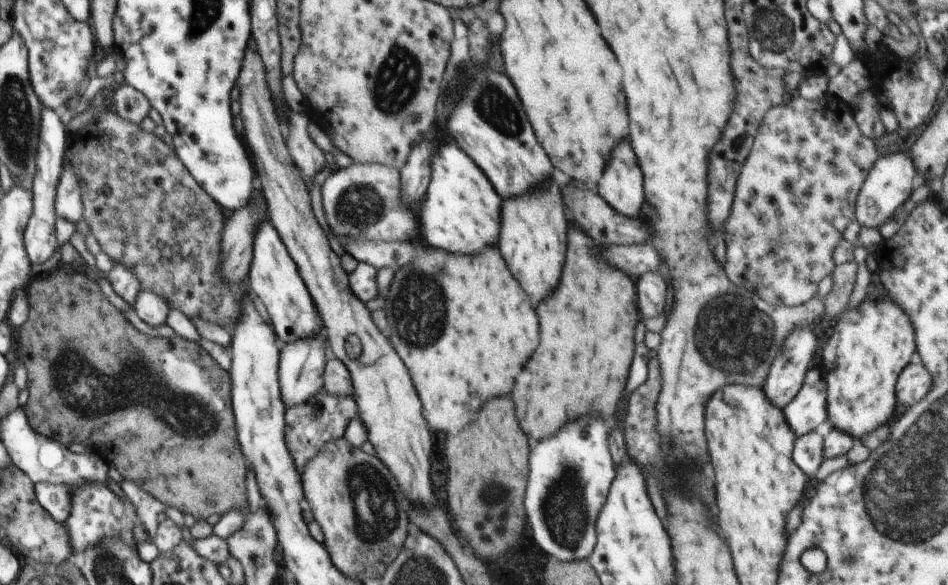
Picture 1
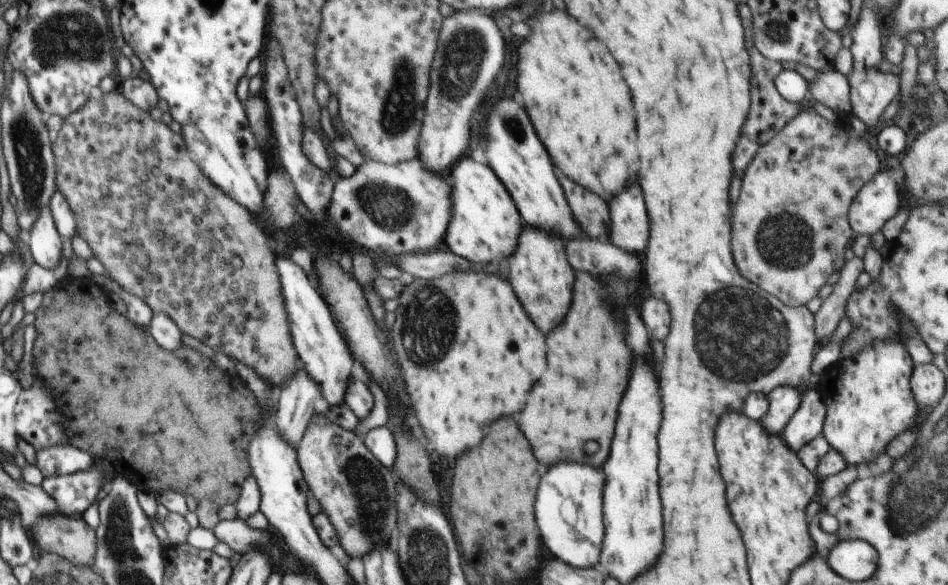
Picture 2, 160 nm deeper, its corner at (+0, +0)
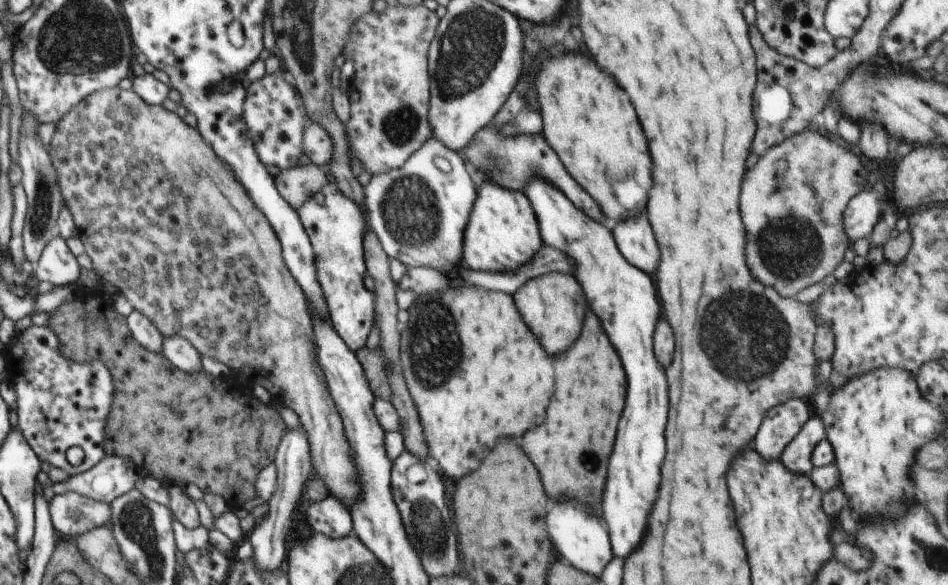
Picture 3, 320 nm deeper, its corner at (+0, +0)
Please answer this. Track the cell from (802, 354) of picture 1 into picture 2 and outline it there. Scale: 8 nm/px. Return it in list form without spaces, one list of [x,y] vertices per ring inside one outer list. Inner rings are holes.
[[[776,386],[774,390],[767,393],[768,412],[761,418],[762,426],[768,434],[779,436],[800,406],[801,392],[792,386]]]

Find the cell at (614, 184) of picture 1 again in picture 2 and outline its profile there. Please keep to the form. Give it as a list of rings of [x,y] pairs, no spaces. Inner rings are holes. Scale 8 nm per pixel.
[[[630,186],[607,203],[610,206],[612,230],[610,240],[614,246],[628,254],[642,254],[648,246],[648,214],[638,186]]]

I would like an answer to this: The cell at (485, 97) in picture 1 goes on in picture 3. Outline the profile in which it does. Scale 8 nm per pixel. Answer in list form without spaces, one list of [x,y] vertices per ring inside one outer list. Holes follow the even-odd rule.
[[[537,175],[525,190],[536,212],[544,244],[562,250],[574,260],[574,276],[584,288],[590,310],[600,318],[610,342],[618,350],[628,378],[626,408],[610,456],[602,502],[602,518],[608,524],[612,550],[616,556],[626,558],[636,550],[644,536],[646,520],[660,484],[660,466],[666,454],[664,426],[668,420],[668,384],[664,370],[652,352],[652,336],[660,320],[658,294],[650,276],[624,260],[614,238],[610,238],[610,230],[576,210],[560,189]]]

